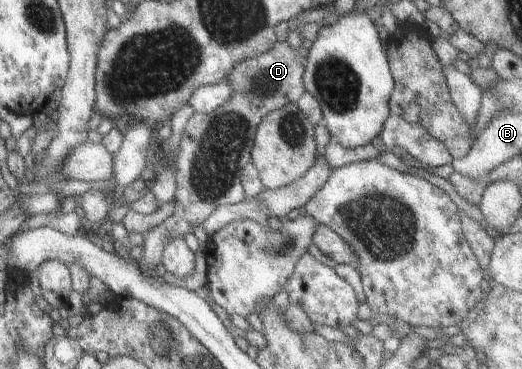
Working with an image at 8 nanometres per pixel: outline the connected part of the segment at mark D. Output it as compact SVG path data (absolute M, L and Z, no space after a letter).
M275 40L274 45L267 49L266 53L242 59L238 65L234 65L234 69L230 69L230 73L223 79L232 89L232 95L226 103L222 103L220 107L216 107L209 114L196 113L186 121L186 125L182 127L174 159L174 211L161 223L156 224L153 229L144 233L140 259L134 261L144 275L152 276L154 274L154 267L158 265L160 255L162 255L162 245L166 243L168 237L184 237L186 233L192 233L195 227L202 225L206 218L211 217L210 213L216 207L237 203L245 199L241 186L241 169L243 165L249 163L249 153L255 129L262 121L262 117L268 115L270 111L280 109L289 103L295 103L302 95L305 90L301 80L302 59L306 56L306 51L301 46L292 47L286 41Z

